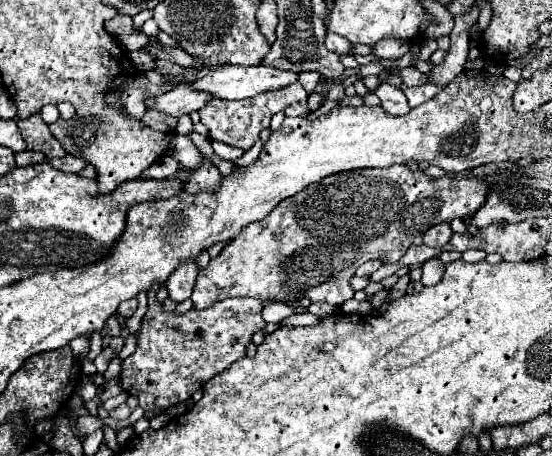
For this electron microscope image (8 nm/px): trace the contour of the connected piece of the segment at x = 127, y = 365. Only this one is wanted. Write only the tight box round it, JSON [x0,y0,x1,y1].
[119,285,265,411]

